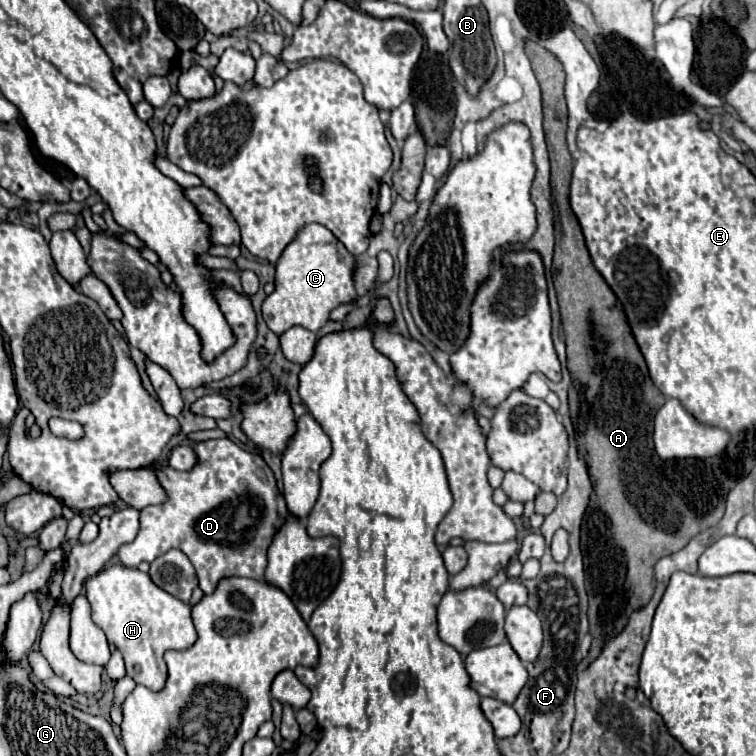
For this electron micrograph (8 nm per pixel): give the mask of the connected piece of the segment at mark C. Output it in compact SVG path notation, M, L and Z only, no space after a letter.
M308 224L298 232L296 240L286 246L276 262L274 292L262 302L264 322L274 334L282 334L292 326L304 326L310 332L318 332L336 306L356 298L352 270L354 256L336 240L336 236L320 224Z

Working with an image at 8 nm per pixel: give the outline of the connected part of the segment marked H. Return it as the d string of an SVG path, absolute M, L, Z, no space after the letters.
M110 566L88 578L84 588L92 606L92 620L104 630L108 642L122 652L126 674L150 690L164 690L168 678L164 652L186 650L198 638L190 618L190 606L158 588L150 576L138 568Z

